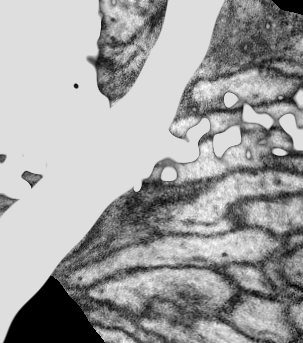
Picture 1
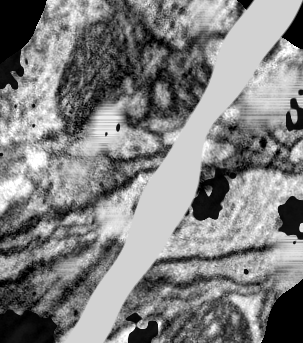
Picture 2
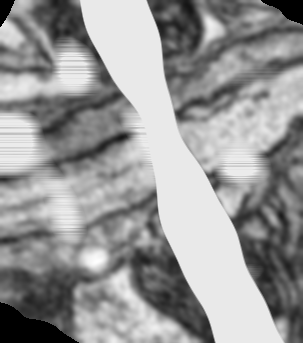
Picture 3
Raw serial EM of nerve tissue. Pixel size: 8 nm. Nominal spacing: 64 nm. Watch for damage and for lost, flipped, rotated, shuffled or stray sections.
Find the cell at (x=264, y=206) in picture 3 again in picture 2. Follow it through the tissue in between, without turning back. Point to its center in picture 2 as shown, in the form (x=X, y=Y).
(x=162, y=93)

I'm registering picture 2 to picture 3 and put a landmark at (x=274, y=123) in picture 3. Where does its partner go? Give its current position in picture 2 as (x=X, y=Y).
(x=270, y=189)

